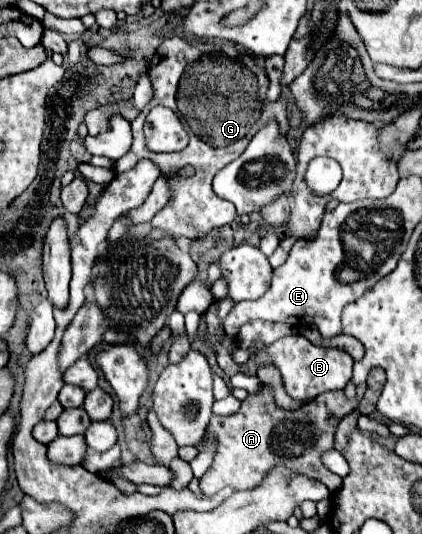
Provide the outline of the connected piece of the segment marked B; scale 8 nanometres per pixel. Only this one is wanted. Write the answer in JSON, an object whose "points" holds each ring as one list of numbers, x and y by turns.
{"points":[[295,335,287,339,279,339,263,349,251,347,251,357,239,365,239,371,243,375,257,375,261,367,273,365,281,373,281,381,289,397,295,401,311,401,321,393,335,391,335,389,345,389,347,381,351,379,353,373,353,357,337,347,317,347,309,339]]}

